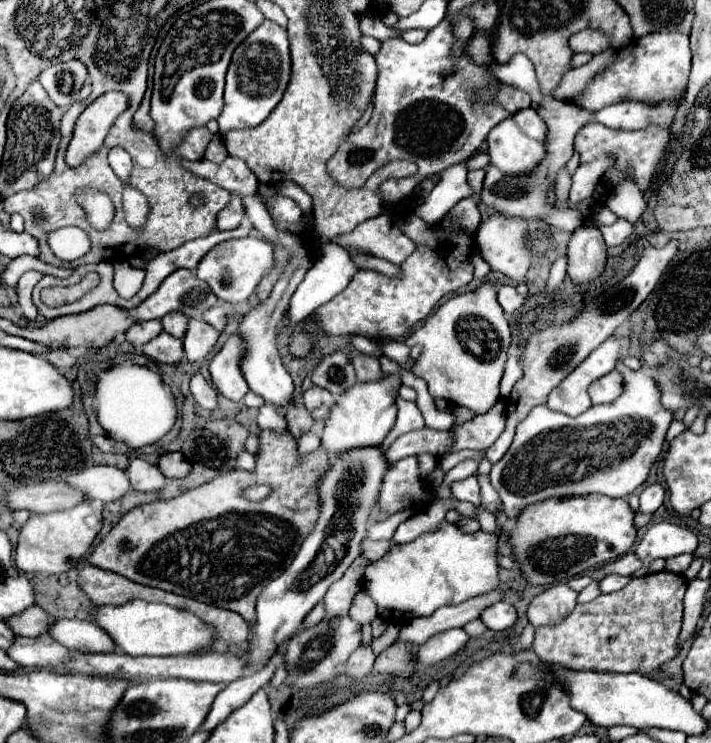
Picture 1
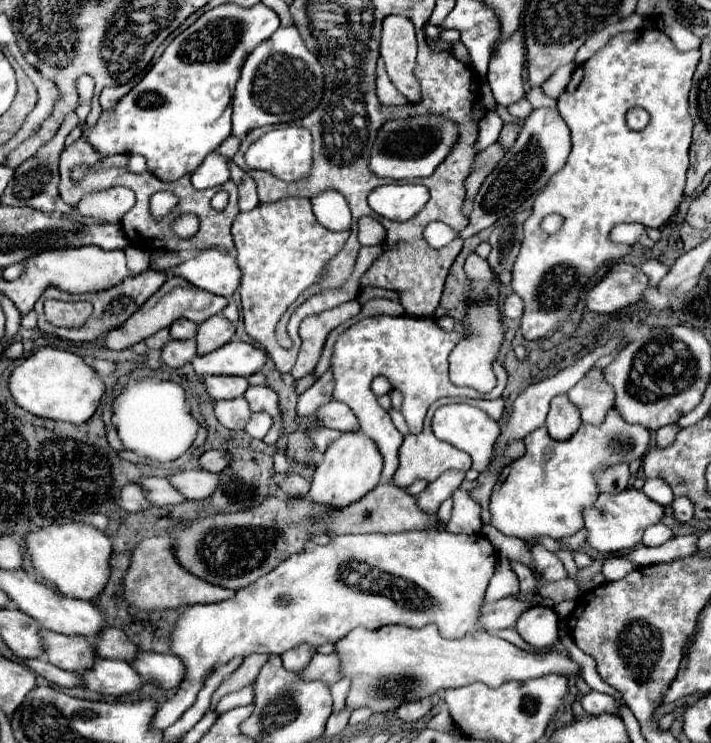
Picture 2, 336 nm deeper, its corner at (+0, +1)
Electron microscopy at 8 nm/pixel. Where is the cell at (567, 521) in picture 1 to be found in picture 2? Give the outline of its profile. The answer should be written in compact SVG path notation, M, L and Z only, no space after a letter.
M624 489L616 495L602 493L592 507L584 513L584 525L586 525L586 545L590 549L596 549L600 553L618 553L624 549L632 549L642 541L644 529L648 525L654 525L662 519L664 507L648 499L638 489Z

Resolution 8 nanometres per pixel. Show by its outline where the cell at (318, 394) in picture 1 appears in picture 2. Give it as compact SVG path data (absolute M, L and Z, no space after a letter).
M330 401L330 403L324 403L322 407L318 407L316 419L320 419L324 423L324 427L330 427L336 431L358 429L358 421L356 421L354 413L350 411L348 405L340 403L340 401Z

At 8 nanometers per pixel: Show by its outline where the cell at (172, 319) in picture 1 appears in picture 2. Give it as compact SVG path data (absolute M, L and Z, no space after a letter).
M176 319L170 325L170 335L172 339L192 339L196 335L196 329L198 329L196 323L186 321L186 319Z

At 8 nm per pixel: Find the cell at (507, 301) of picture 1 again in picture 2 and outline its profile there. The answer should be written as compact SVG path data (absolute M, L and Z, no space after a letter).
M512 293L510 297L506 297L504 309L502 309L502 313L504 313L506 317L510 317L510 319L520 319L520 317L522 317L522 311L524 311L524 303L522 303L522 299L520 299L516 293Z

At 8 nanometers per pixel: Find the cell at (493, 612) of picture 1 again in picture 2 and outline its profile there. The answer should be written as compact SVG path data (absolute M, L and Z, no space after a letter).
M534 605L518 617L516 631L528 645L536 649L548 649L558 641L558 615L552 607Z

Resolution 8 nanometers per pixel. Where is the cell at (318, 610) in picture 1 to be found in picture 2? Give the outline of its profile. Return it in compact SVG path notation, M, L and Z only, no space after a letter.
M256 653L256 655L248 655L248 657L244 659L244 663L232 673L232 677L228 677L228 679L214 691L210 709L214 711L214 707L216 707L216 703L220 701L220 697L224 697L224 695L228 695L228 693L232 693L232 691L238 691L238 689L250 685L250 683L258 677L262 665L264 665L268 659L270 659L270 655L258 655L258 653Z

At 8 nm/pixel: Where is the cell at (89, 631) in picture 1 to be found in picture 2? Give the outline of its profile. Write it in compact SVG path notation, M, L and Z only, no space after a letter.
M138 651L138 659L134 659L130 667L134 667L134 671L138 671L146 683L158 685L162 689L178 687L184 677L184 665L172 653Z

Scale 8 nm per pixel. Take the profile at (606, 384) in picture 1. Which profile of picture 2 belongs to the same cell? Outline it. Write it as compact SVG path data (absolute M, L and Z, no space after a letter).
M590 369L570 391L570 401L580 409L582 421L600 425L606 411L614 405L614 389L602 379L602 369Z

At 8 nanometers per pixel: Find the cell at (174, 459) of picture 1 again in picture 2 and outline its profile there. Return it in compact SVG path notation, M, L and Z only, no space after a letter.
M206 451L200 459L198 459L200 467L206 469L206 471L212 471L212 473L218 473L222 469L228 467L230 463L230 455L226 451Z

